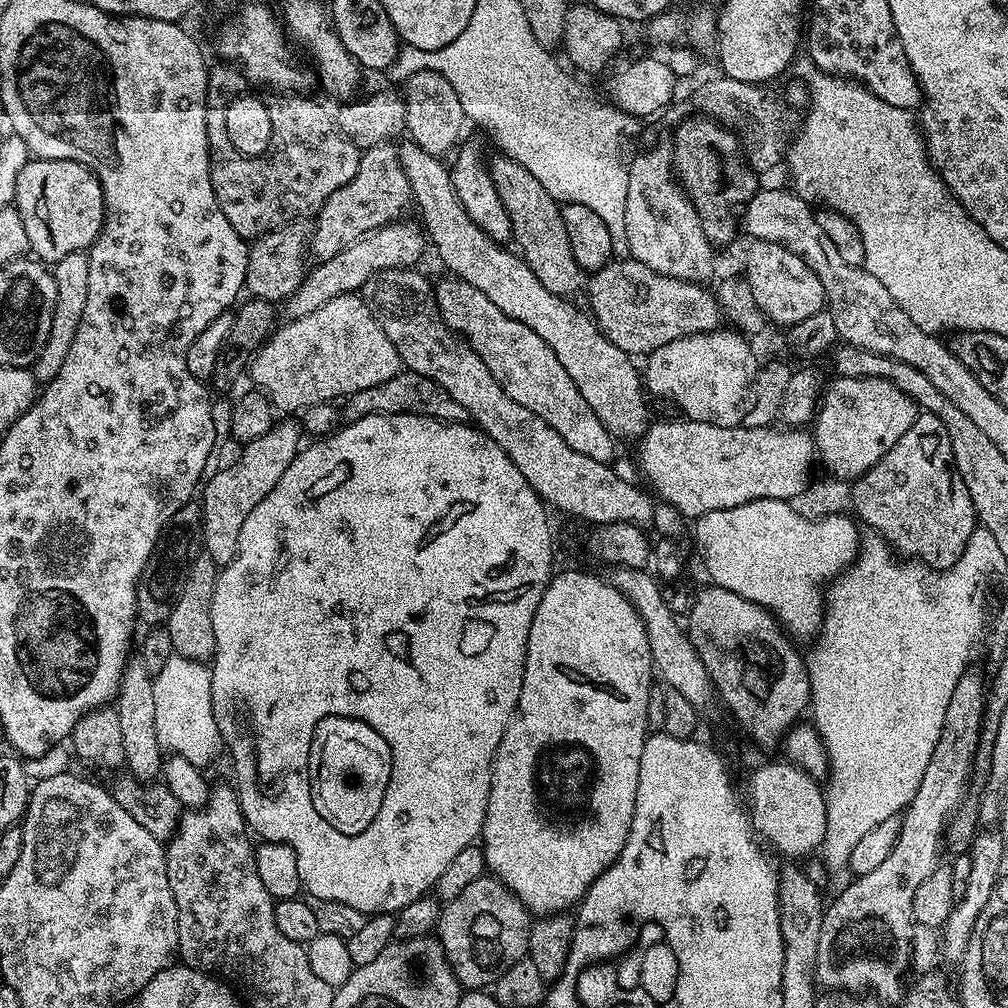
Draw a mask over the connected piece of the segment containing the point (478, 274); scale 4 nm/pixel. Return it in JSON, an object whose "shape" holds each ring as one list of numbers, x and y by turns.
{"shape":[[411,138,405,139,398,148,402,170,406,170,406,178,410,182,410,190,415,207,420,207,419,219,422,221,422,227,426,233,427,239,436,247,436,252,440,255,440,260,457,276,460,280,465,280,469,289,486,294,502,314,530,326,550,350,554,350,554,358,562,362,562,367,566,369,566,374,570,374,570,379,574,381,574,386,578,386,578,391,582,398,586,398,586,403,594,414,598,414,598,422,617,441,632,440,639,441,640,437,648,431,650,419,648,420,648,400,645,385,642,383,642,372,638,367,635,368,633,357,628,353,618,350,610,338,606,338,603,332,596,327,595,319,583,307,575,308,571,299,550,294,538,278,534,278,534,270,528,268,528,264,515,251,507,252,507,247,501,246,497,241,491,240,478,225,466,214,462,202,458,202,458,194,454,190,452,173,449,165,441,157,426,154,422,146,418,145]]}

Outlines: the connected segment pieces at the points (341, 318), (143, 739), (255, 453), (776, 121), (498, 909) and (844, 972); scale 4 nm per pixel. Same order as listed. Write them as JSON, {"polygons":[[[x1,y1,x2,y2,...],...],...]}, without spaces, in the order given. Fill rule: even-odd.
{"polygons":[[[349,294,330,298,326,306,318,306,318,310,297,320,281,323,253,355,250,377,252,376,256,383,253,385,263,392,277,409,285,408,288,411,285,413,296,414,292,412,299,413,301,410,313,408,316,404,336,402,353,396,358,390,370,390,370,386,378,386,394,378,401,368,400,355,394,342,386,338,386,330,378,326,378,318,374,318,371,308,359,295]],[[138,658,129,659,124,667,124,676,120,680,120,690,114,701,114,707,118,714,118,722,122,722,122,747,126,749,124,762,127,771,136,779,145,782,152,782,161,775,162,772,162,749,158,738,158,726,154,722,154,686,152,681,153,673,146,670,146,666]],[[277,419,262,438,254,438,254,442,243,445,239,449,240,457,231,464,225,463,220,472,213,477,207,478,202,488,204,500,202,507,204,510,204,549,215,562,218,568,228,565,237,554,238,537,242,534,242,526,246,523,246,518,250,518,254,506,278,486,278,478,286,474,290,462,300,453,302,447,302,428,295,419],[205,487,205,488,204,488]],[[725,74,718,75,717,80,708,80,696,92,696,104,701,113,711,116,724,127,740,137,740,147,744,150,744,158,748,165,764,174,786,156,786,136,780,125,780,116,776,113,776,100,763,92,763,87,746,81,734,81]],[[485,874,478,878,478,882,470,882,470,886,466,886,466,890,458,894,458,898,447,901,441,907,440,921,436,923,434,936,444,948,448,965,452,967,461,989,484,990,495,985,496,980,502,978,502,974,506,974,510,966,514,966,514,962,528,956,529,931,530,913,524,903,495,876]],[[966,670,962,674,962,678,958,678,958,686,954,686,954,694,950,694,950,703,946,705,946,718,942,722,942,734,938,734,938,746,934,746,934,754,930,754,930,762,926,765,926,774,922,774,922,782,918,782,918,790,902,814,903,821,901,824,901,832,898,834,898,840,895,842,894,848,890,850,890,854,887,855,874,870,871,870,865,876,857,875,855,879,846,885,846,887,839,889,839,891,835,893,836,901,834,901,833,904,829,903,827,907,825,907,822,934,818,938,818,962,816,963,816,983,821,989,831,990,836,994,871,994,881,1005,892,1004,892,1006,899,1005,900,999,904,996,906,991,906,980,904,984,904,975,908,972,908,966,910,967,913,963,912,936,914,921,912,918,912,911,914,910,914,894,918,890,918,886,922,886,922,882,926,882,926,878,930,878,930,874,934,874,934,870,941,867,940,840,942,844,953,812,960,807,962,801,965,799,964,787,968,784,968,775,971,777,974,772,976,747,980,741,980,723,984,720,986,684,984,688,984,676,982,673,972,671,973,670]]]}

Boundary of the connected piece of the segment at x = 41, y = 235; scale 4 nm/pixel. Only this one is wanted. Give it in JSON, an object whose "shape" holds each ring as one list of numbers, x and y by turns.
{"shape":[[29,159,28,164,22,166,22,174,18,174,14,207,20,212,22,226,26,226,29,249,34,253,35,259,48,266,66,258,66,254,91,248,104,225,104,195,98,178,86,166,69,160]]}

